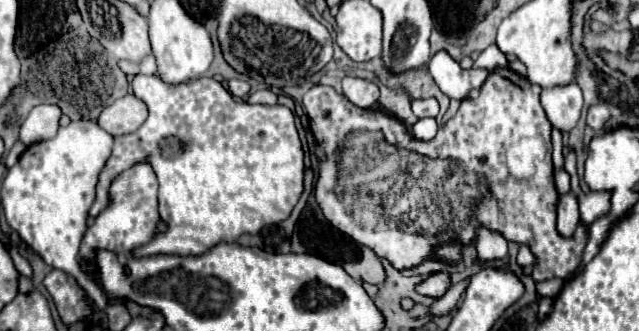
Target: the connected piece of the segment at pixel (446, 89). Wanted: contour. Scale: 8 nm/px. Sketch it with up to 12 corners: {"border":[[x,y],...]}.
{"border":[[446,51],[430,61],[444,95],[468,99],[484,85],[486,69],[464,71]]}

